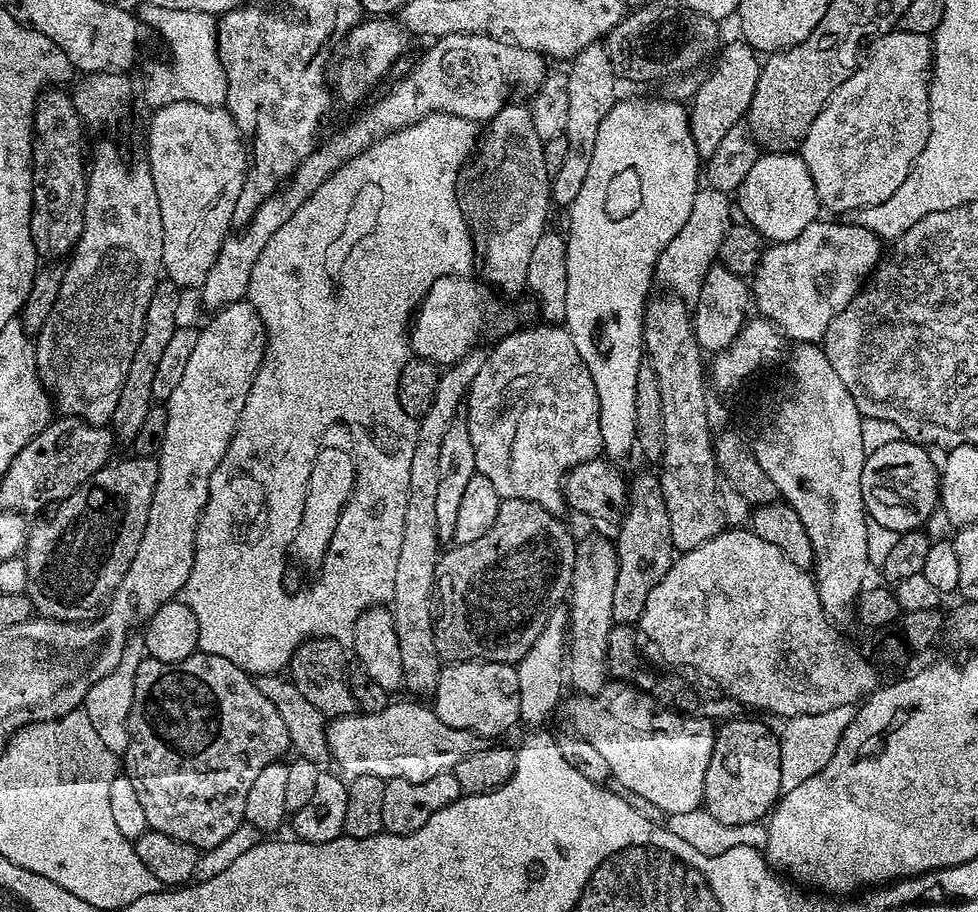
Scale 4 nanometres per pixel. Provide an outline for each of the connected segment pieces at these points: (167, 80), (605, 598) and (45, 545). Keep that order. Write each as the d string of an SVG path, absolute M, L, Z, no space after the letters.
M144 2L138 11L138 19L141 25L148 27L149 24L164 39L172 55L169 64L156 60L144 68L144 100L149 104L149 109L187 100L213 106L225 103L224 67L216 45L217 17L206 18L205 12L190 14L190 10L166 10Z
M596 536L577 547L572 567L570 589L570 647L566 652L566 680L581 695L596 695L610 673L608 648L610 630L614 623L614 582L618 578L616 550L611 539Z
M151 456L131 459L117 459L105 464L98 474L82 482L74 494L59 501L45 520L31 525L28 543L22 553L26 566L24 592L32 600L37 617L73 622L95 620L108 607L108 601L118 590L122 578L126 578L126 570L130 570L130 562L134 562L134 554L138 554L138 542L142 542L142 534L146 531L146 518L150 518L150 502L154 498L154 486L158 486L160 469L159 459Z

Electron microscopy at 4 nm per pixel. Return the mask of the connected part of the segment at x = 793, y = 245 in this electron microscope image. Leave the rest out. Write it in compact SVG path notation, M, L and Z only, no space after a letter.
M817 218L798 238L790 238L781 244L772 242L767 245L750 277L750 296L761 317L771 320L789 341L801 344L814 344L823 341L826 330L842 310L854 299L857 291L864 287L873 269L880 263L882 241L870 230L855 222L839 224L839 219Z

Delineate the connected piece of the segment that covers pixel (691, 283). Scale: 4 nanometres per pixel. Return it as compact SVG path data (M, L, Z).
M707 186L697 189L692 210L684 226L670 245L666 246L656 263L657 281L668 287L665 289L673 295L686 302L694 302L699 296L707 272L719 257L722 238L728 227L731 227L730 206L732 202L727 193Z

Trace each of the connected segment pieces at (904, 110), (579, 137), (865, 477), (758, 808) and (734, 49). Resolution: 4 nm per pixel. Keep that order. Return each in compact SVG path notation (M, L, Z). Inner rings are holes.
M893 30L887 32L884 36L879 36L877 40L873 40L870 47L863 53L862 59L856 65L855 70L850 74L850 78L846 78L846 82L842 82L832 91L830 97L824 104L824 108L818 114L818 118L814 118L814 122L810 126L810 130L806 134L806 138L798 149L798 155L806 162L806 170L810 170L810 178L814 178L814 190L820 199L821 209L830 211L832 214L840 214L836 212L851 213L857 208L869 208L870 206L878 206L882 202L886 202L886 198L890 198L890 194L894 194L894 190L898 190L898 186L902 186L902 182L906 182L906 174L910 174L910 170L914 166L914 162L918 158L918 154L922 154L922 146L926 146L926 138L930 138L930 110L928 109L928 82L932 75L932 36L923 36L922 34L910 34Z
M597 42L586 46L570 61L567 69L568 89L570 90L570 107L566 118L566 130L564 135L569 140L569 149L566 158L559 168L558 174L552 177L553 205L567 206L578 198L578 190L582 190L582 182L586 182L586 170L590 170L590 158L594 158L594 142L598 142L598 126L602 126L602 118L610 114L610 110L616 105L618 93L616 84L618 77L614 66L610 62L610 54L603 43Z
M902 438L898 442L890 442L880 449L867 453L864 458L864 469L862 470L862 498L864 499L864 511L868 513L871 520L878 522L878 526L886 526L895 532L905 533L921 529L924 523L932 516L932 511L937 511L940 502L940 478L938 475L938 464L932 461L932 456L923 444L913 444L911 440Z
M760 720L723 721L716 728L710 766L704 775L703 809L727 826L744 826L763 821L776 807L782 793L782 754L780 738Z
M736 38L733 44L726 44L719 49L715 57L717 60L712 73L704 81L701 79L697 83L696 90L690 97L690 134L701 158L714 154L714 149L722 143L722 137L747 117L748 107L754 98L754 90L760 77L762 60L756 49L751 48L740 38Z

